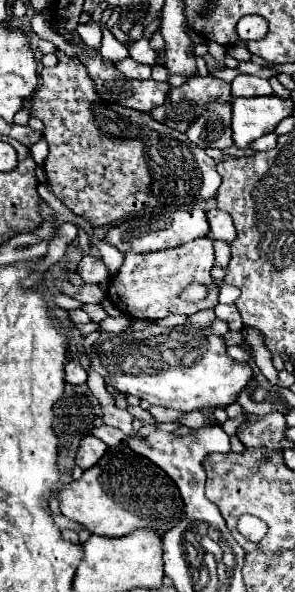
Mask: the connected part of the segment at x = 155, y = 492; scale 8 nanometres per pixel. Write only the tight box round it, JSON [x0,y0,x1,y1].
[59,447,185,537]

